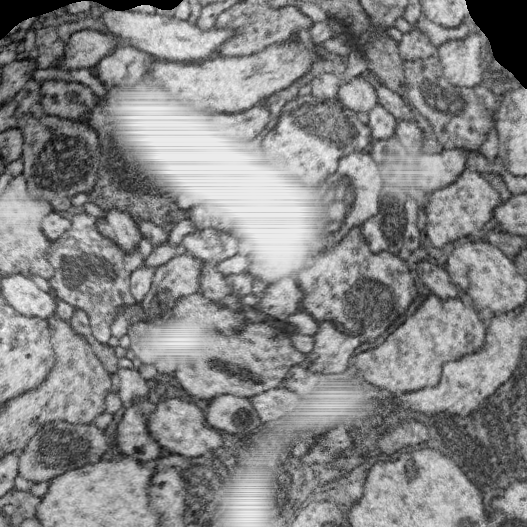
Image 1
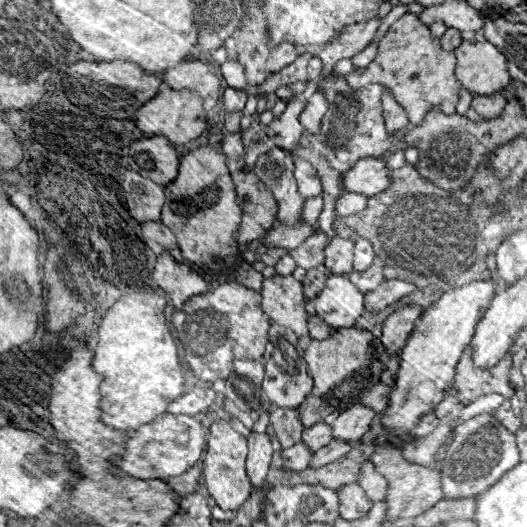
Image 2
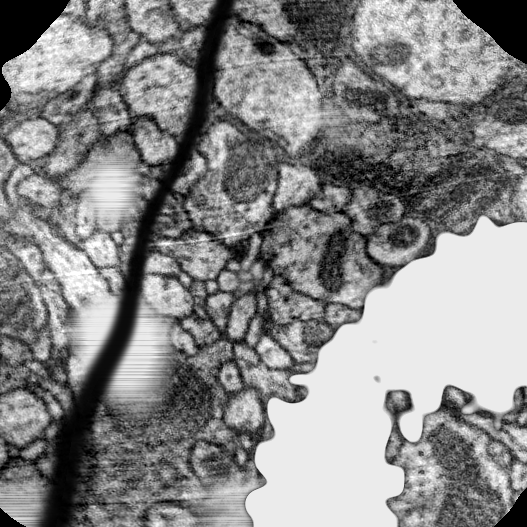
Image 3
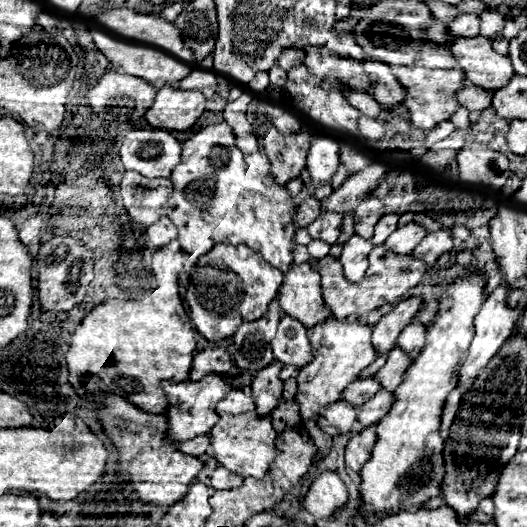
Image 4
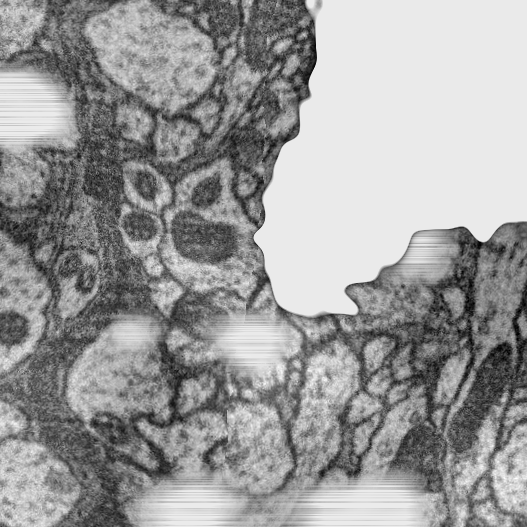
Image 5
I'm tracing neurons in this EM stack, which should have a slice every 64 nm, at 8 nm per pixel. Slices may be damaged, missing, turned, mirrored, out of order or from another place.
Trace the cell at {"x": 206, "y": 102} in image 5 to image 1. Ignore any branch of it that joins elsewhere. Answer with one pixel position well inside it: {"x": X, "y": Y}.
{"x": 133, "y": 436}

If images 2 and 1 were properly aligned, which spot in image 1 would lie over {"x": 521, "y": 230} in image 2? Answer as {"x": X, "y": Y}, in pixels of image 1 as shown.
{"x": 111, "y": 64}

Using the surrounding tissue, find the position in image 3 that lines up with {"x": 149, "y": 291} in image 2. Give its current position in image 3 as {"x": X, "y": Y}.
{"x": 308, "y": 152}

